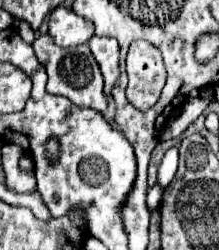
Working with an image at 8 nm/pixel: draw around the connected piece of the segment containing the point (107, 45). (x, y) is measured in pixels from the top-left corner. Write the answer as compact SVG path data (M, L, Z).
M92 36L88 40L88 46L90 46L96 62L102 68L104 92L110 96L110 90L116 84L116 78L118 78L118 42L114 38Z

